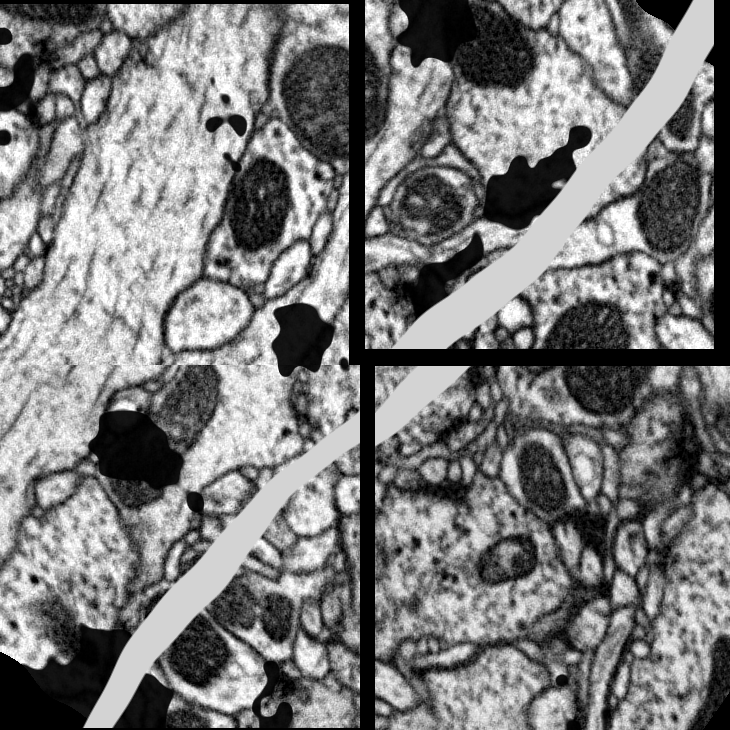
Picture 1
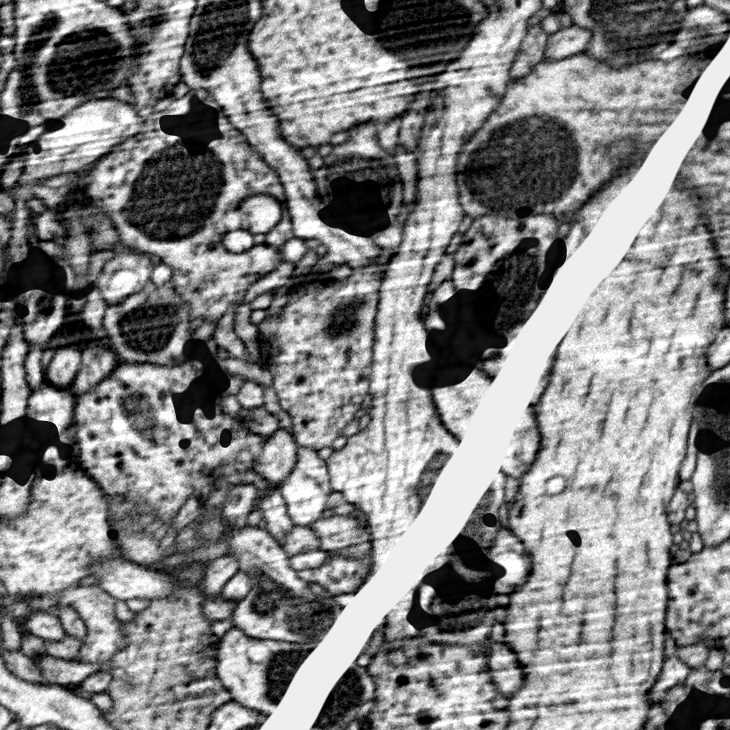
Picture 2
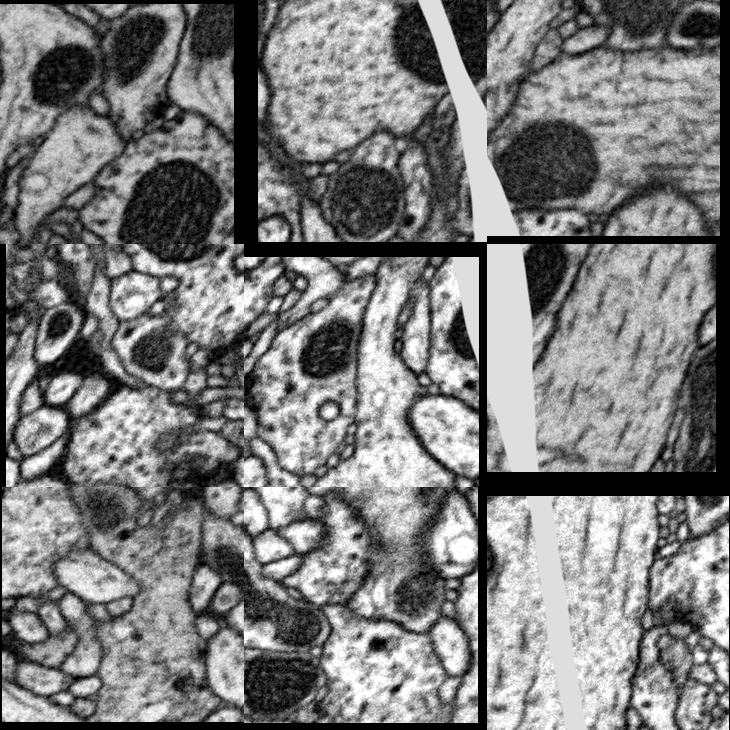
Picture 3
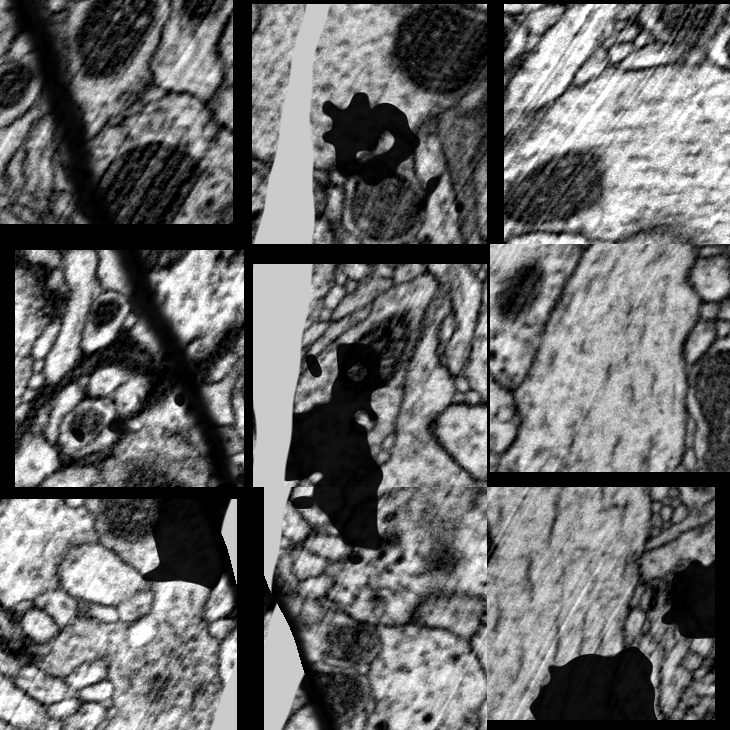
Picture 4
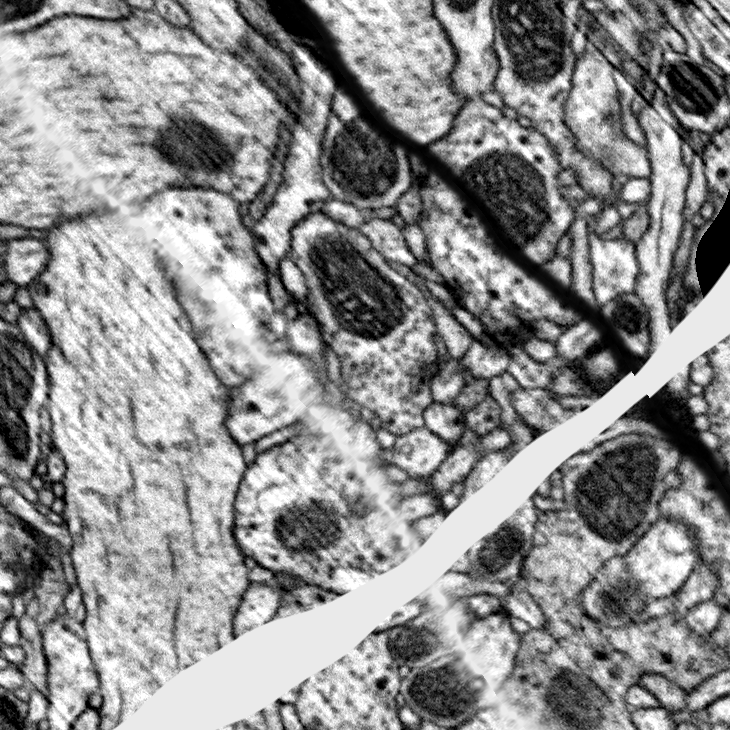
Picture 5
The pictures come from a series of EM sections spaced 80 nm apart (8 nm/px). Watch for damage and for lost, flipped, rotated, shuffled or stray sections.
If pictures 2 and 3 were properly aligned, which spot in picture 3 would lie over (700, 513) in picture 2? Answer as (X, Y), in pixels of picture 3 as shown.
(687, 508)

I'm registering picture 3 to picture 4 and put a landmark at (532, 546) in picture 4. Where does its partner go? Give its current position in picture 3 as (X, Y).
(529, 559)

